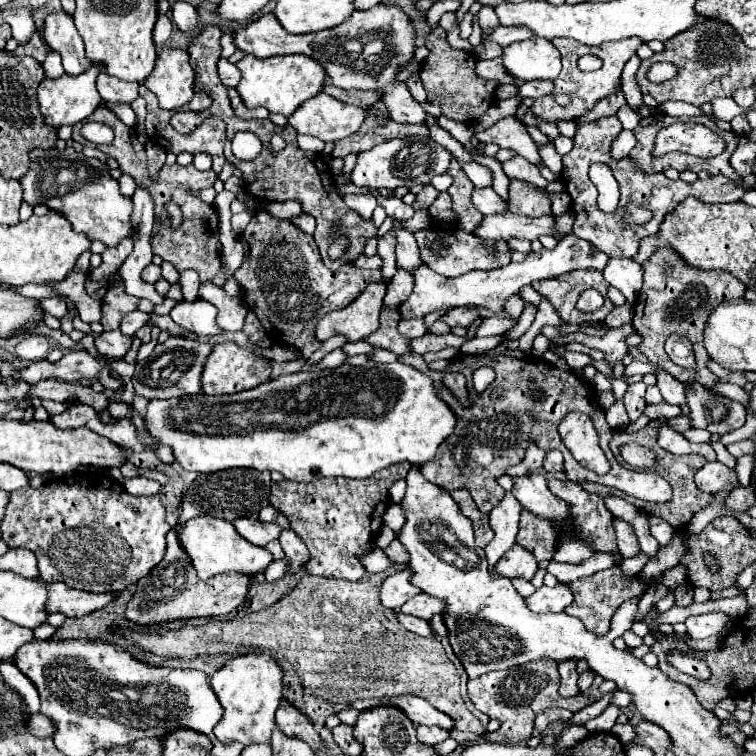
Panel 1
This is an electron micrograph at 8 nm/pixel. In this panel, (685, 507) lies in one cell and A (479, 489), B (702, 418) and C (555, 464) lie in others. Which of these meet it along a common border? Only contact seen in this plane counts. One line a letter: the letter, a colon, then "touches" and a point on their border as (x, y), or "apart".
A: touches (656, 502)
B: apart
C: apart

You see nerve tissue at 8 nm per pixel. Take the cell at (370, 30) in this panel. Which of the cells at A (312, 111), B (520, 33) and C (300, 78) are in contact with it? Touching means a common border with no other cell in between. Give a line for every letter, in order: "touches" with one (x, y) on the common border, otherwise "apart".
A: touches (386, 106)
B: apart
C: touches (291, 54)

